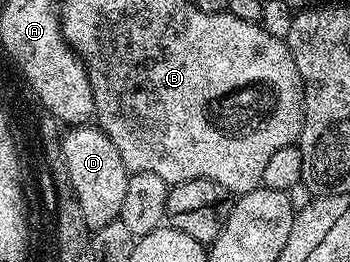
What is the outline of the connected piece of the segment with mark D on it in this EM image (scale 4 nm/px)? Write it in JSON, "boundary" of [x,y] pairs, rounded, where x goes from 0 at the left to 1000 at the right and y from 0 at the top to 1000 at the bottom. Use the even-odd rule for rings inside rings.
{"boundary":[[[214,477],[180,531],[180,592],[191,603],[186,649],[209,691],[214,771],[231,782],[231,828],[263,885],[320,851],[346,813],[357,706],[369,664],[363,634],[334,584],[334,553],[271,477]]]}

